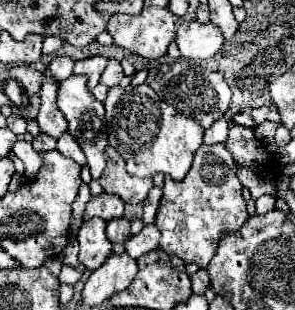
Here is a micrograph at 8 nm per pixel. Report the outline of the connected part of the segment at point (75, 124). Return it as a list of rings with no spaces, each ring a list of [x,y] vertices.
[[[71,74],[67,80],[61,82],[61,86],[57,90],[57,106],[69,122],[69,134],[77,140],[77,144],[81,146],[81,150],[87,156],[93,180],[99,180],[103,174],[103,168],[105,168],[105,156],[101,156],[101,152],[105,152],[105,146],[107,146],[107,124],[105,124],[103,102],[99,102],[89,92],[85,76]]]

